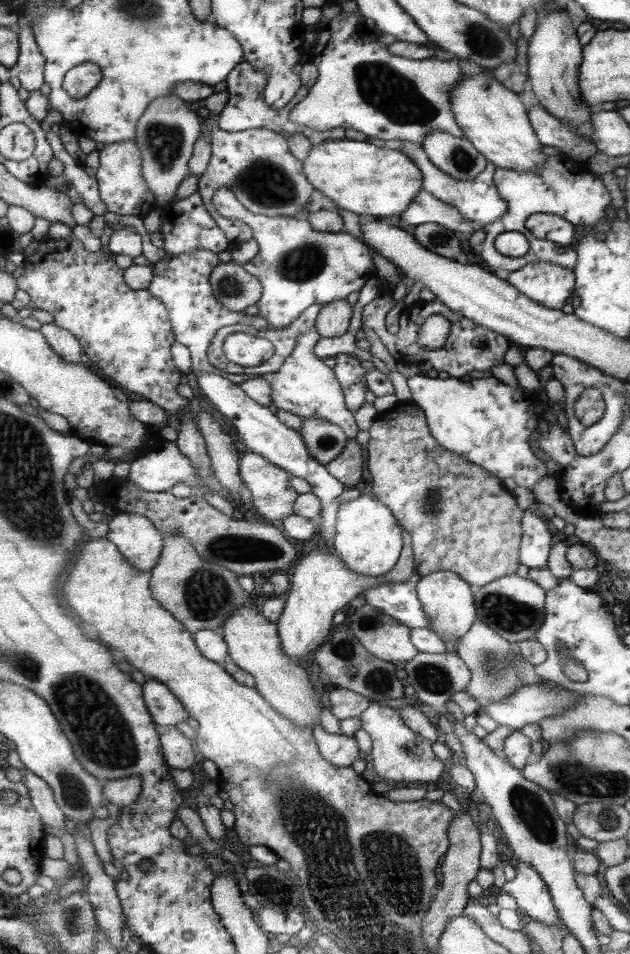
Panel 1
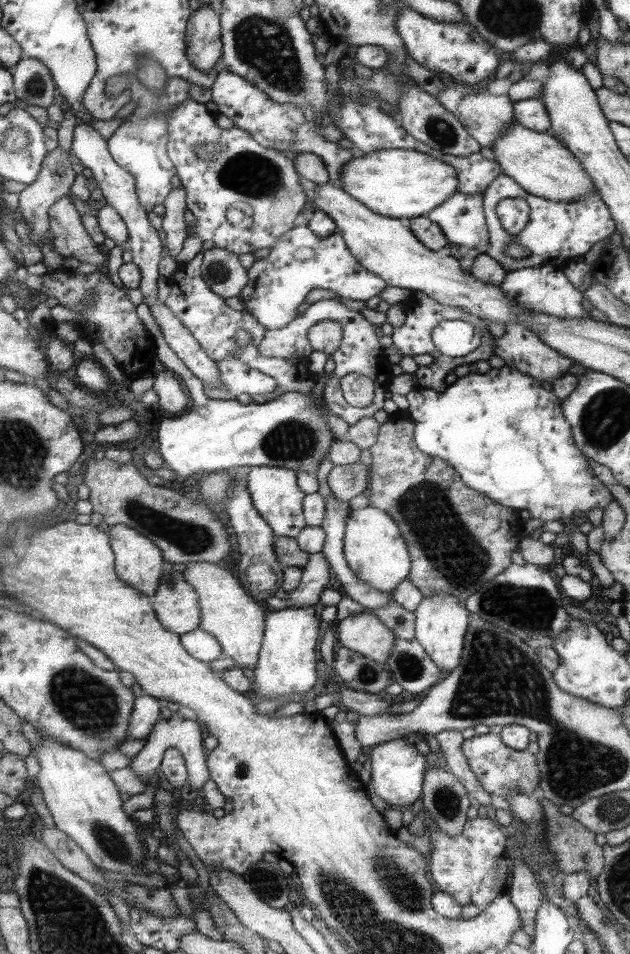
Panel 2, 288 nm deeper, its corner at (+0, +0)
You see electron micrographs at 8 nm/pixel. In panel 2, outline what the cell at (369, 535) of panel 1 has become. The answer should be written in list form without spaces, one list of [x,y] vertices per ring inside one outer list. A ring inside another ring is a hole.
[[[371,504],[361,510],[351,510],[345,536],[345,554],[359,578],[383,592],[393,594],[413,572],[413,558],[403,530],[395,522],[395,518],[387,514],[387,510],[375,508]]]

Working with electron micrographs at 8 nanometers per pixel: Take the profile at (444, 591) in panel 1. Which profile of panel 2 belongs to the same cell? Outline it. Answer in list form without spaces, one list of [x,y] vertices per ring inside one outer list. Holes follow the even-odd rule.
[[[441,592],[425,596],[415,614],[417,614],[417,640],[427,648],[427,652],[431,654],[431,658],[435,658],[441,670],[445,674],[451,674],[463,662],[467,632],[471,630],[471,618],[473,618],[471,610],[467,610],[467,606],[463,606],[461,598],[457,598],[455,594]]]

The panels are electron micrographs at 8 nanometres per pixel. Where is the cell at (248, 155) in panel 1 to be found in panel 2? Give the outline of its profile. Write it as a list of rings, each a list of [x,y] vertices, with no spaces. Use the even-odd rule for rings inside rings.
[[[197,100],[183,102],[167,116],[171,134],[169,154],[181,184],[187,186],[189,210],[197,218],[193,234],[233,254],[253,254],[261,248],[271,250],[295,228],[295,220],[307,204],[295,156],[265,148],[243,128],[233,126],[225,130],[215,118],[217,114],[211,114]],[[209,146],[221,146],[219,154],[199,152]]]

